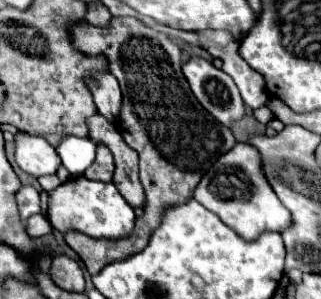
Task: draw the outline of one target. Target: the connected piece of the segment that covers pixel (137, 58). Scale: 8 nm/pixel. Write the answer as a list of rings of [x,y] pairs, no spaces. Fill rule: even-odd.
[[[114,17],[110,27],[94,27],[86,21],[78,23],[72,27],[72,41],[86,55],[104,53],[108,57],[108,69],[118,79],[124,97],[118,131],[140,155],[140,181],[146,189],[144,215],[136,219],[130,237],[104,243],[76,231],[66,233],[66,243],[80,255],[88,273],[96,275],[110,261],[122,261],[142,251],[160,225],[164,211],[192,199],[204,171],[222,153],[230,151],[236,141],[232,131],[218,123],[190,93],[188,81],[182,75],[180,47],[166,35],[144,27],[134,17]]]

